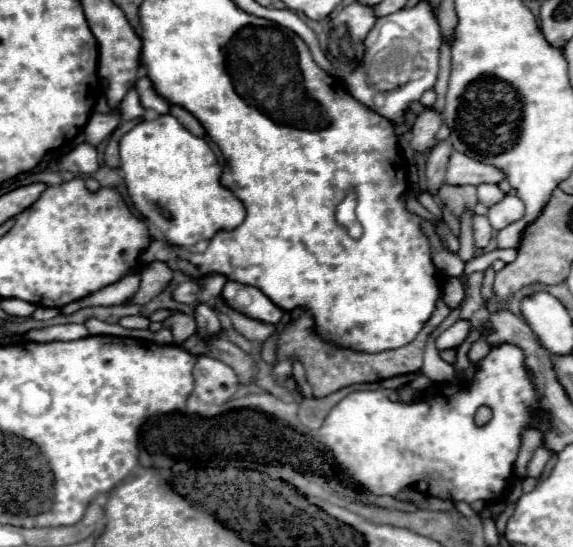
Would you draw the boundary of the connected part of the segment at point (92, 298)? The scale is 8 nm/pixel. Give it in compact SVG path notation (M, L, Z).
M128 270L126 276L120 278L118 282L102 288L100 292L84 296L84 300L74 300L72 304L64 306L62 312L72 314L84 306L120 306L138 290L138 284L140 284L140 270Z

